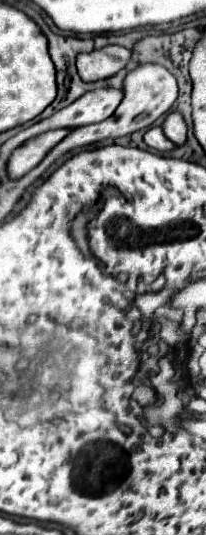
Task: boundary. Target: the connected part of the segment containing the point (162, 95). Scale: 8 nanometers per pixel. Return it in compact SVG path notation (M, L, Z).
M143 63L127 73L123 81L123 91L125 91L125 97L115 111L115 117L109 119L109 139L147 129L157 117L165 115L177 99L177 81L163 65Z

